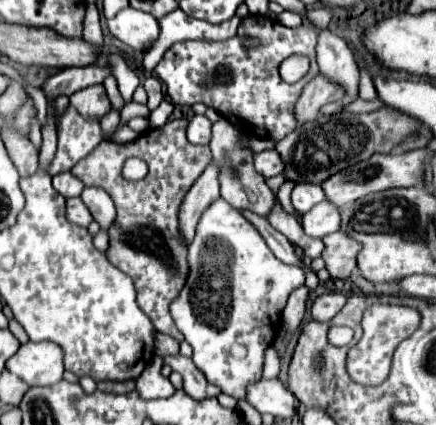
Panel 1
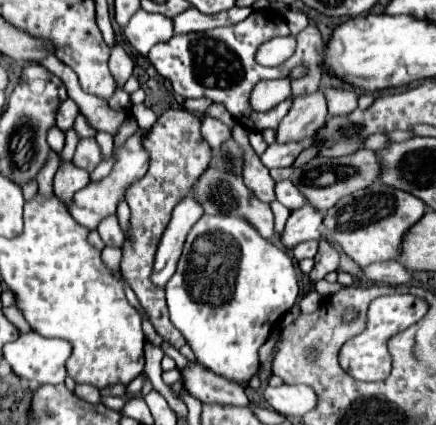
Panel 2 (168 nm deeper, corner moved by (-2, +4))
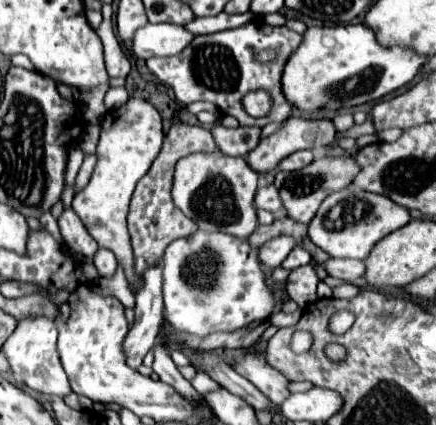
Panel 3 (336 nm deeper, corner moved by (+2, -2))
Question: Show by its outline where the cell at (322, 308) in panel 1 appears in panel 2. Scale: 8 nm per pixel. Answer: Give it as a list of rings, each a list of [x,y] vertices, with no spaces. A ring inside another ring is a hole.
[[[309,292],[303,300],[301,300],[301,312],[303,314],[311,314],[311,312],[317,312],[321,308],[321,302],[323,302],[323,296],[319,292]]]

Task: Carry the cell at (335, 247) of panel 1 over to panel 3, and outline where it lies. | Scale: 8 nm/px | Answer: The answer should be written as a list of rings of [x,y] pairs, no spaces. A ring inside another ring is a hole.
[[[307,264],[307,266],[295,268],[289,274],[289,278],[285,282],[285,292],[301,308],[307,308],[307,304],[313,304],[317,300],[317,294],[315,294],[317,284],[319,284],[319,278],[317,278],[313,266]]]

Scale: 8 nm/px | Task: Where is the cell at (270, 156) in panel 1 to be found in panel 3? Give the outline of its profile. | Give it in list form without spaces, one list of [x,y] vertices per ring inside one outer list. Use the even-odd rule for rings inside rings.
[[[299,150],[291,156],[287,156],[281,164],[279,164],[279,170],[299,170],[299,168],[305,168],[307,164],[311,164],[311,160],[315,158],[313,150]]]

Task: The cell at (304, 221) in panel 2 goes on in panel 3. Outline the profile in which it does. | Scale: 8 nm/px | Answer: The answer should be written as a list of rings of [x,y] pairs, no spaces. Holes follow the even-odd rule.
[[[279,236],[269,240],[259,248],[259,262],[267,268],[277,268],[285,260],[285,256],[295,248],[295,240],[291,236]]]

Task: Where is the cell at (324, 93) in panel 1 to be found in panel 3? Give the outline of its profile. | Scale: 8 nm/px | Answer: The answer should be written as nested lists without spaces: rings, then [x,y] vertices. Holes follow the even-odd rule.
[[[289,118],[279,132],[263,138],[259,146],[247,154],[247,164],[257,174],[271,172],[293,152],[333,144],[335,134],[337,130],[331,120]]]

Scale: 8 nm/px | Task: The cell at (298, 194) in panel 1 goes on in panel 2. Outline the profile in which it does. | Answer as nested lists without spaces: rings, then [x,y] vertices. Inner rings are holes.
[[[287,180],[275,184],[275,194],[277,194],[277,200],[283,206],[287,206],[291,212],[307,204],[307,198],[303,198],[303,194],[299,194],[299,188],[293,182],[287,182]]]

